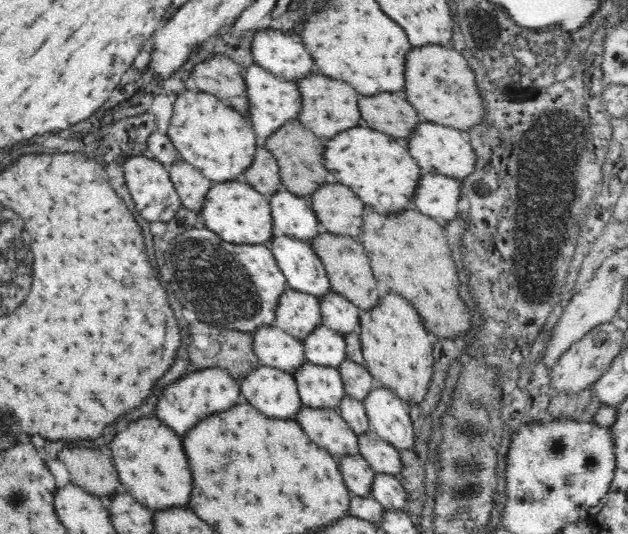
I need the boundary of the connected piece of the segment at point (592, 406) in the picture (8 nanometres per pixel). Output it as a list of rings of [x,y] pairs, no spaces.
[[[591,387],[579,392],[580,394],[557,394],[551,398],[548,413],[553,419],[568,419],[572,421],[590,422],[596,414],[600,403],[594,401]]]

